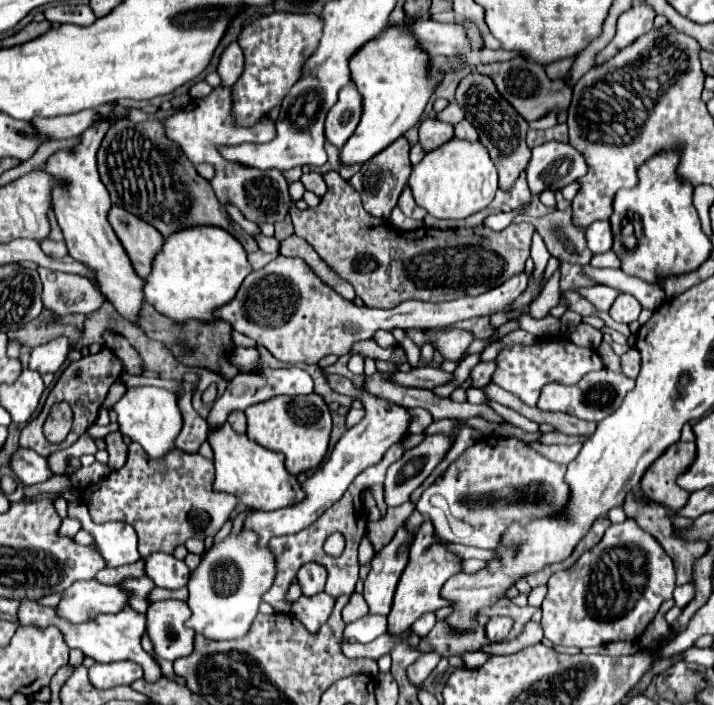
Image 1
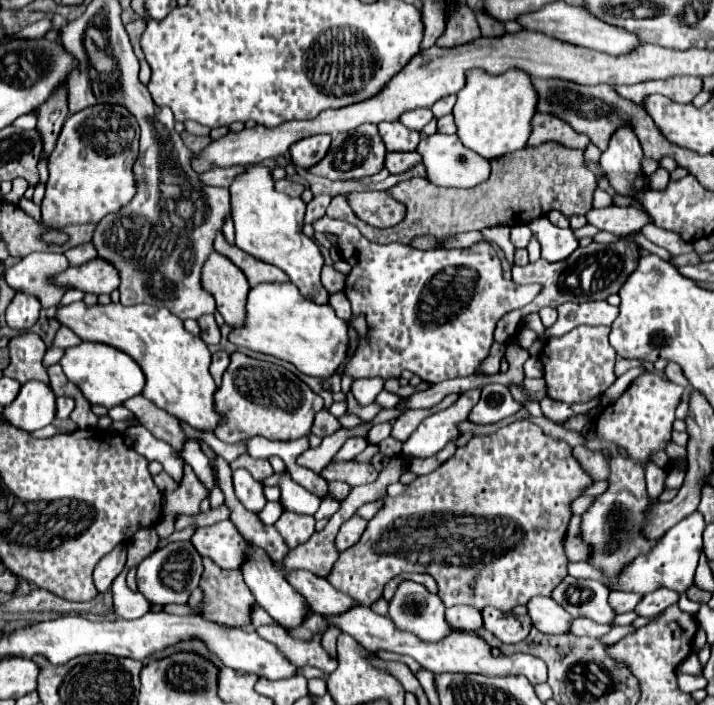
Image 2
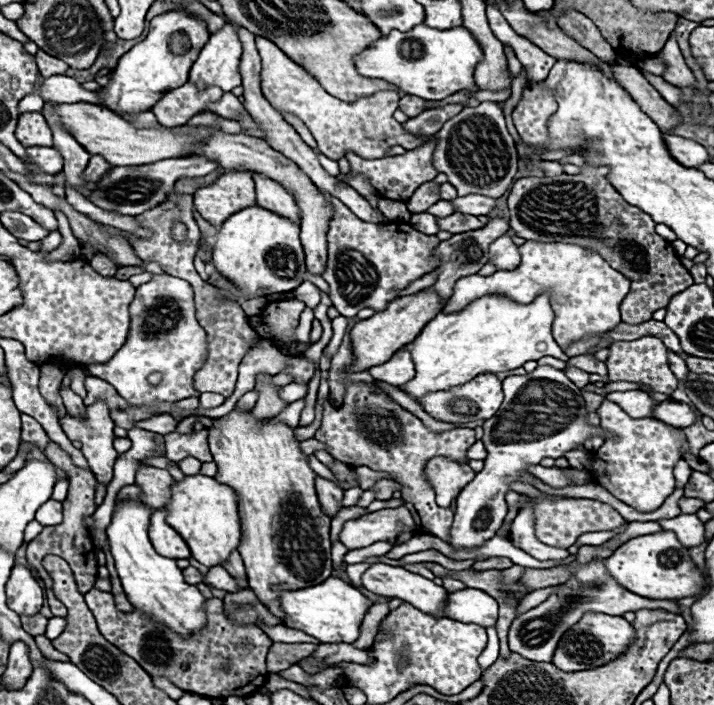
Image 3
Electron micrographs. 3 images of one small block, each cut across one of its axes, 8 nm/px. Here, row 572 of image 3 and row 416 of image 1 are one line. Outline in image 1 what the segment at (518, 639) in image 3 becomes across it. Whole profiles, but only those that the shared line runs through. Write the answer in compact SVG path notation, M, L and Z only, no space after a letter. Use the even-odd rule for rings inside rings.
M600 370L600 372L590 372L586 374L578 384L574 386L564 386L564 384L546 384L542 388L542 394L538 398L538 408L540 410L552 410L552 412L566 412L572 414L580 420L586 422L600 422L606 416L612 414L612 410L620 408L620 402L624 400L624 396L634 388L634 380L632 378L624 378L622 372L612 372L612 370Z

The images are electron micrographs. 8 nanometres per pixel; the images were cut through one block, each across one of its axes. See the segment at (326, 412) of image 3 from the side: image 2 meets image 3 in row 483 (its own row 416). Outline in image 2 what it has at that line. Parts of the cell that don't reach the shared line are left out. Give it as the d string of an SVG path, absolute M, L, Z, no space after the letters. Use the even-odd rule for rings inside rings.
M446 398L442 404L432 406L432 408L426 408L426 410L406 410L404 414L400 414L396 418L396 422L392 426L392 438L404 442L416 430L418 422L422 422L426 416L430 416L430 414L434 414L434 412L446 408L446 406L450 406L450 398Z

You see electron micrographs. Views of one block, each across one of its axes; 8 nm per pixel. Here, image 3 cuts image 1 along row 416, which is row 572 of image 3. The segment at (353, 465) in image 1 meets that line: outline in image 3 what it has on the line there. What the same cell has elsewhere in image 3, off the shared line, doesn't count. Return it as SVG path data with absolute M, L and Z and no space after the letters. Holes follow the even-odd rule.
M372 564L362 574L362 584L366 590L386 596L386 598L400 598L426 614L444 616L442 606L446 602L446 590L436 586L432 580L426 580L418 574L404 570L402 566L388 566L388 564Z

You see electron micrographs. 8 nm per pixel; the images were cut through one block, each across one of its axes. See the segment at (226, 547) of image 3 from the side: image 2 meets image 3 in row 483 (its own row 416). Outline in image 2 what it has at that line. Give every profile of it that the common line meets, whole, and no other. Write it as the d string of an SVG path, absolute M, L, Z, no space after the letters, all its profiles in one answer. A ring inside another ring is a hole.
M72 302L58 306L56 320L60 326L68 326L82 340L104 342L132 356L146 376L146 386L142 392L144 398L152 400L172 416L186 420L196 430L206 432L216 428L220 416L212 406L216 384L208 372L210 350L200 338L188 334L182 326L182 320L170 314L166 308L148 304L122 306L120 302L110 302L106 306Z

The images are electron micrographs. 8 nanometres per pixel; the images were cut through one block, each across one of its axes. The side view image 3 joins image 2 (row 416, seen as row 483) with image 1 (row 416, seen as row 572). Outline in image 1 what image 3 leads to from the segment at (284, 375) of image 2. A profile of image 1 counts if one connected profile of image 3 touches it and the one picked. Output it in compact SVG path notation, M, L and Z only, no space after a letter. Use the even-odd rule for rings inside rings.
M318 394L276 396L272 400L246 408L246 418L248 418L248 438L268 450L282 452L286 458L286 470L292 474L302 474L316 468L328 452L332 418L324 398Z

